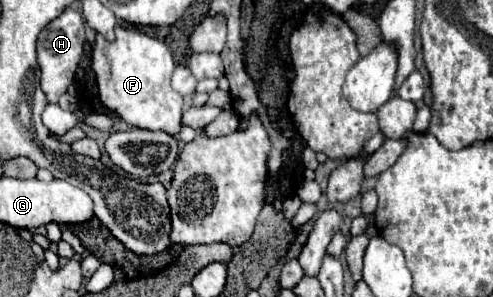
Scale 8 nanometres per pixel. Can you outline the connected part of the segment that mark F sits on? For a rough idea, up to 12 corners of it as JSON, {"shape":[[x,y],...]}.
{"shape":[[130,24],[97,33],[99,101],[177,137],[171,49]]}

